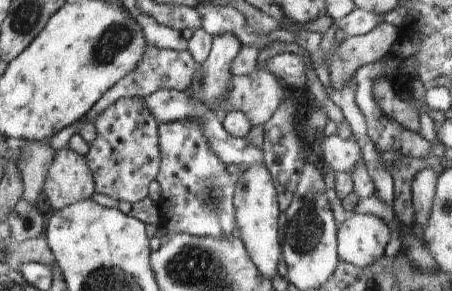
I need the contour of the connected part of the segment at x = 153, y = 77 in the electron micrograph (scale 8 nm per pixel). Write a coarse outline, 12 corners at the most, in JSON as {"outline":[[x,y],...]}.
{"outline":[[147,45],[136,69],[81,117],[162,88],[188,92],[199,65],[187,49]]}

